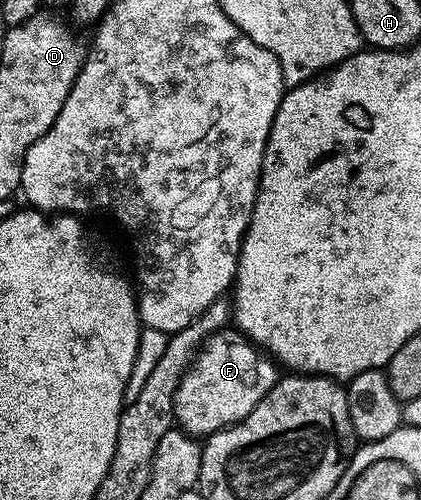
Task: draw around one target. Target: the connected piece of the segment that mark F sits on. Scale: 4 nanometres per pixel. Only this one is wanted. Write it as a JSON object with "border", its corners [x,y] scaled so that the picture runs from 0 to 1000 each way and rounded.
{"border":[[[542,652],[482,682],[416,782],[416,848],[466,876],[489,876],[572,844],[667,758],[656,722]]]}

